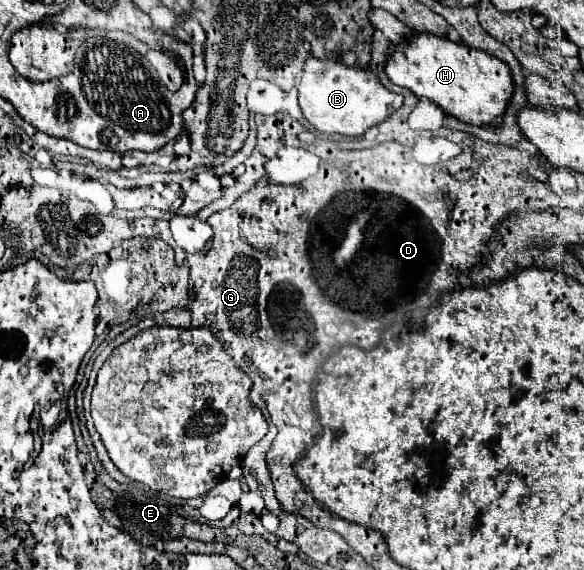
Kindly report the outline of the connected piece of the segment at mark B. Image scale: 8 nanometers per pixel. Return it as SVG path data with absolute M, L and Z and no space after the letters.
M308 57L298 85L298 103L304 117L316 131L326 135L362 137L370 127L386 121L402 101L404 97L382 87L372 71L346 67L336 59Z

